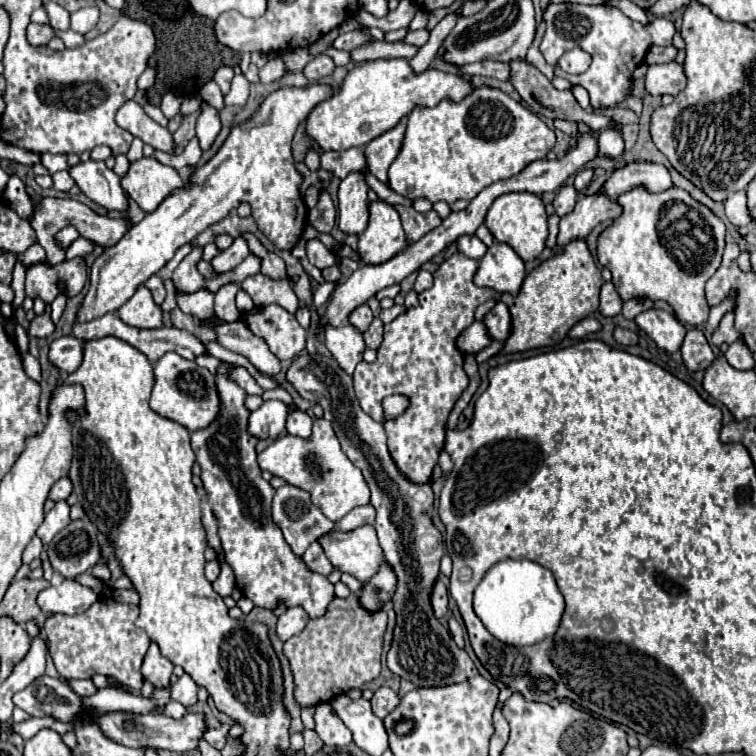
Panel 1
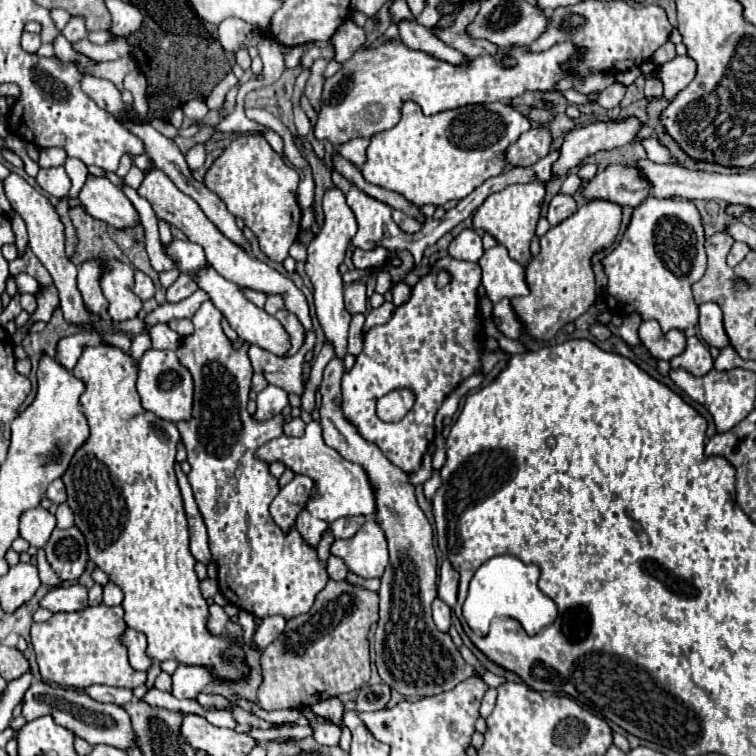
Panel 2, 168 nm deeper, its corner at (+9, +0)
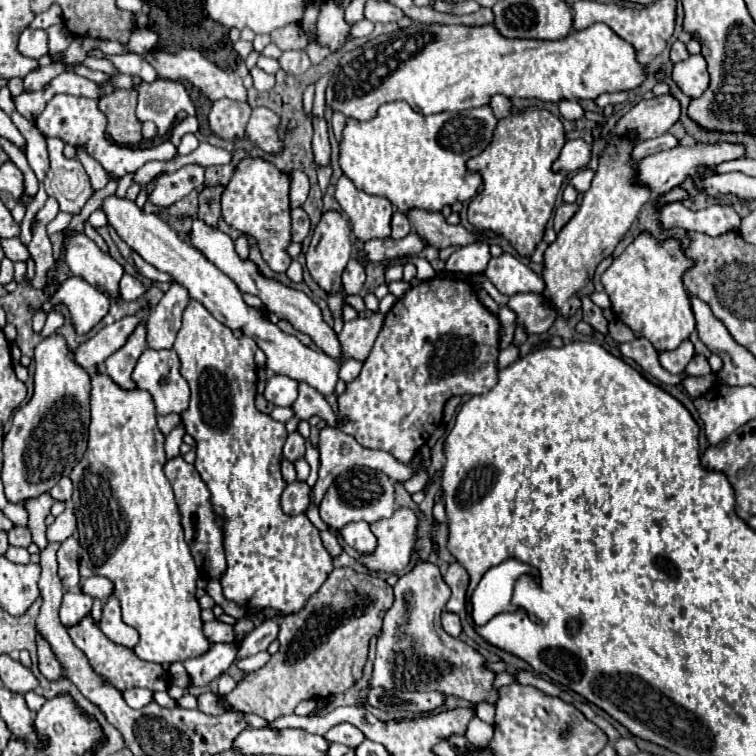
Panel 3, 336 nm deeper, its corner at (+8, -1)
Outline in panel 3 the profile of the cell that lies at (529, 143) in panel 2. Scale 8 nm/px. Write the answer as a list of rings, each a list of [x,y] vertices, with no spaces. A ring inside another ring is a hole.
[[[544,108],[512,112],[498,120],[492,142],[482,154],[466,162],[468,172],[482,176],[482,188],[468,204],[468,222],[476,230],[492,230],[504,236],[520,256],[532,256],[534,248],[542,242],[556,196],[566,182],[566,174],[552,170],[564,142],[560,118]]]

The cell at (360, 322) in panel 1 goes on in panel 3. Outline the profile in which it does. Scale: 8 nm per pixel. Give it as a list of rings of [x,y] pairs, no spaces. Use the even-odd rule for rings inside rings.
[[[352,258],[352,260],[348,262],[344,274],[342,274],[344,292],[346,292],[346,294],[358,294],[360,288],[362,288],[362,284],[364,284],[364,278],[366,278],[364,266],[362,266],[356,258]]]

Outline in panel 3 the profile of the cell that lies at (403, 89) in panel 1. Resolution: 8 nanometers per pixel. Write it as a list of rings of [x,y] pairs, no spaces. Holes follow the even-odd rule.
[[[596,22],[584,30],[574,30],[562,40],[518,40],[502,36],[494,24],[484,26],[444,26],[444,24],[412,24],[400,28],[392,34],[378,36],[368,40],[364,46],[358,46],[346,52],[330,82],[326,86],[326,106],[330,110],[340,110],[348,118],[370,120],[376,116],[376,110],[394,100],[404,100],[418,114],[436,114],[436,112],[458,112],[466,108],[478,108],[488,104],[490,96],[520,96],[520,98],[538,98],[544,102],[560,100],[580,100],[580,98],[598,98],[604,92],[634,90],[646,80],[646,68],[638,62],[636,50],[632,44],[614,34],[606,24]]]

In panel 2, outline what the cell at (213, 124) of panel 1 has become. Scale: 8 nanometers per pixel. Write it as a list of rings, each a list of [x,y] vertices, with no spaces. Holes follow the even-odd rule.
[[[197,143],[197,145],[193,145],[189,151],[187,151],[187,165],[189,165],[189,169],[193,171],[193,169],[197,169],[197,167],[201,167],[203,165],[203,161],[205,161],[205,143]]]

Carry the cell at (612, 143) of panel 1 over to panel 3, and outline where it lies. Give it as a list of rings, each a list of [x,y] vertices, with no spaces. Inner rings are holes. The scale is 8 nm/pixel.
[[[582,168],[582,170],[578,170],[578,172],[574,172],[574,174],[572,174],[570,184],[576,188],[576,192],[584,194],[584,192],[588,190],[588,186],[590,186],[592,178],[594,178],[594,170],[590,170],[590,168]]]

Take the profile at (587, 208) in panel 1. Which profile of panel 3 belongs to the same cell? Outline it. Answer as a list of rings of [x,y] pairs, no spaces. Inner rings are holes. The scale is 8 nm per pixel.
[[[714,142],[714,144],[696,144],[696,146],[678,146],[654,156],[646,156],[638,162],[638,182],[648,186],[654,194],[662,194],[666,190],[670,190],[672,186],[680,186],[686,178],[694,176],[696,172],[704,170],[704,168],[712,168],[718,166],[722,162],[728,160],[736,160],[736,158],[744,158],[746,148],[742,144],[728,144],[728,142]]]

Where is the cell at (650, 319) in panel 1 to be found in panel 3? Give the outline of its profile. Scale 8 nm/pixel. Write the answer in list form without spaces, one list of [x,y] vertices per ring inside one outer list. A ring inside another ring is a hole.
[[[684,340],[674,352],[660,354],[660,364],[666,368],[670,374],[680,374],[688,366],[688,362],[694,358],[694,346],[690,340]]]

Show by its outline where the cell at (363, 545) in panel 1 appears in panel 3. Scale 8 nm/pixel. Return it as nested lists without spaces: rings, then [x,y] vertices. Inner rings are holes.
[[[398,508],[390,518],[370,528],[378,538],[378,548],[372,554],[364,554],[360,562],[376,572],[402,572],[410,564],[416,542],[416,512],[412,508]]]

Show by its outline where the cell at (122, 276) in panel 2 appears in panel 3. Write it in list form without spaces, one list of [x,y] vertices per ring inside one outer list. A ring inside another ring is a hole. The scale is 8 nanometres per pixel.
[[[62,232],[66,238],[64,262],[74,276],[84,278],[92,286],[100,288],[110,298],[116,298],[116,282],[122,278],[122,266],[108,254],[104,254],[84,232]]]

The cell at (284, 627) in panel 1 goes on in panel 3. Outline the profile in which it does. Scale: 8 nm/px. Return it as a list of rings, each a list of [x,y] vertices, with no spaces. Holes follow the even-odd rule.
[[[264,620],[258,628],[254,628],[240,644],[238,648],[238,654],[236,654],[236,660],[242,660],[242,658],[248,658],[252,654],[258,654],[262,650],[266,650],[270,646],[272,640],[276,640],[278,636],[278,624],[276,620]]]

